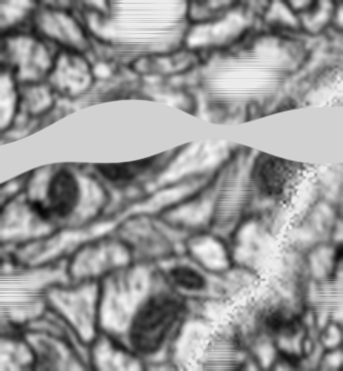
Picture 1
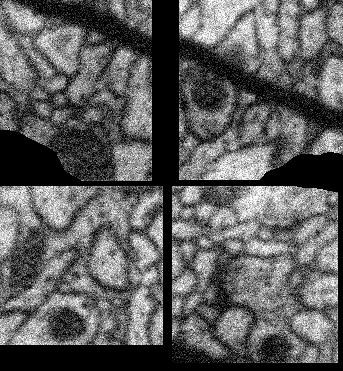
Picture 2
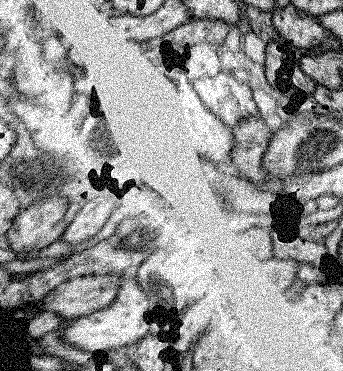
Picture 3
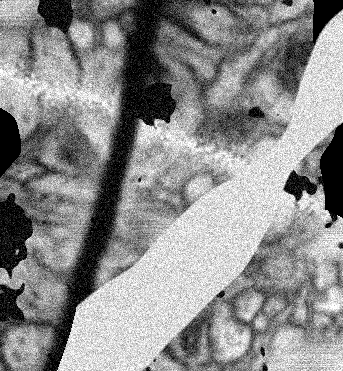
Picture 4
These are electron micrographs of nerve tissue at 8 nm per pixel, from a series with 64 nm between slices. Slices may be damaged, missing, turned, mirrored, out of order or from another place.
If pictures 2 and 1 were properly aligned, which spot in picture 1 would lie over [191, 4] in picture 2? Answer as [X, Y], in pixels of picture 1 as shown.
[190, 196]

